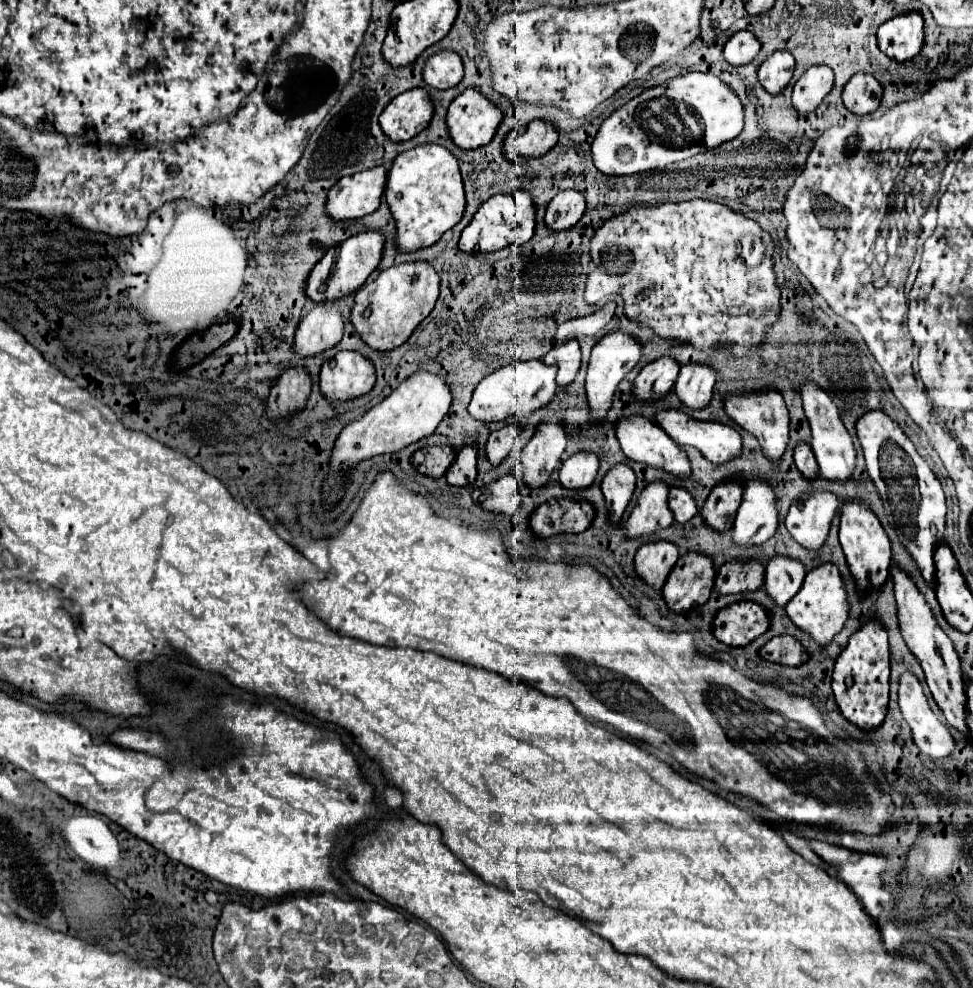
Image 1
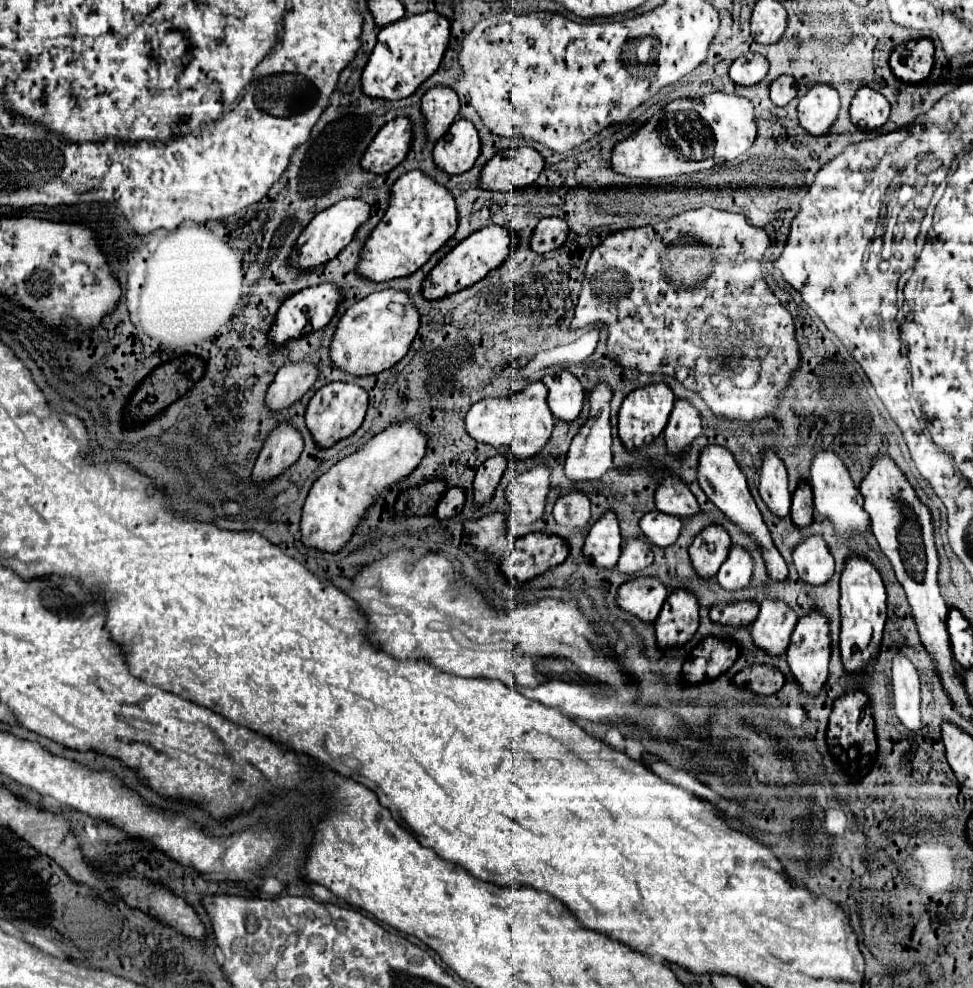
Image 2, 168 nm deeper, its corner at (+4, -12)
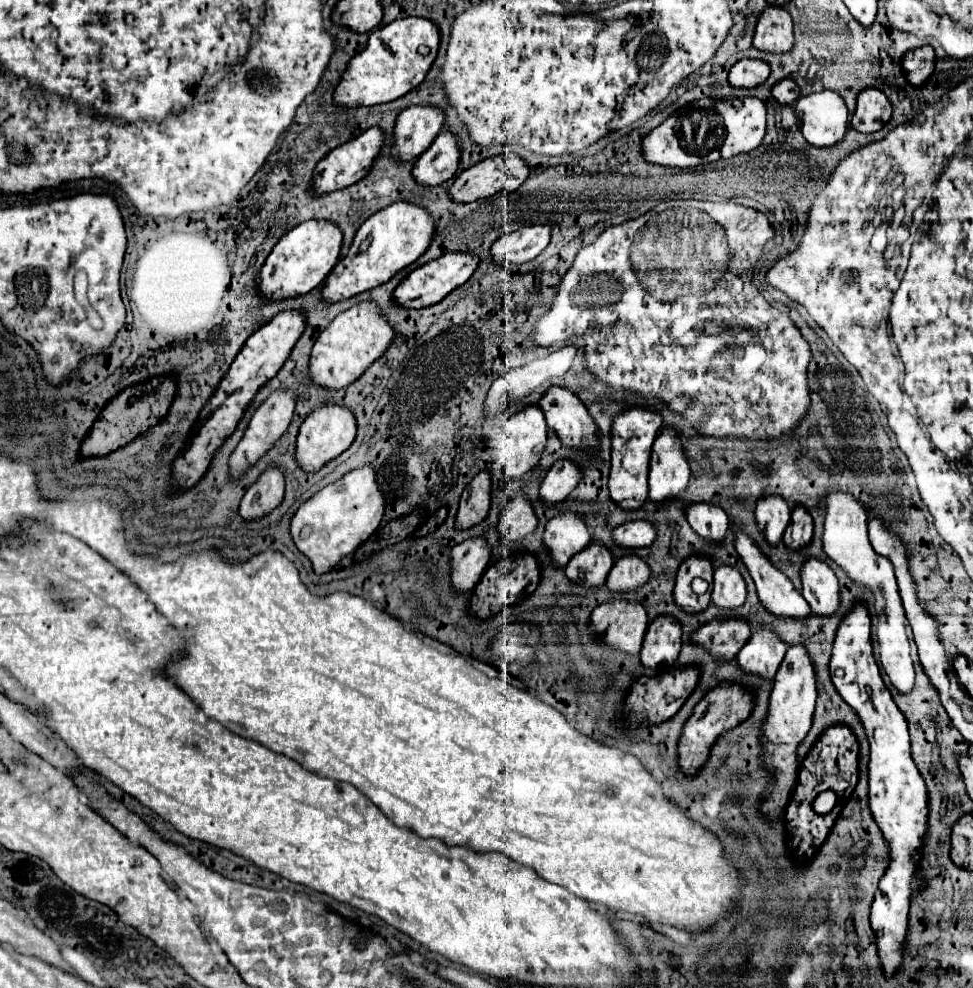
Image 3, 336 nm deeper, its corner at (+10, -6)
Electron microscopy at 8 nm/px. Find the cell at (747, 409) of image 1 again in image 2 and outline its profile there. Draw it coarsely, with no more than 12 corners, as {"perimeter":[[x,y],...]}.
{"perimeter":[[773,451],[763,459],[759,495],[779,519],[791,513],[787,471]]}

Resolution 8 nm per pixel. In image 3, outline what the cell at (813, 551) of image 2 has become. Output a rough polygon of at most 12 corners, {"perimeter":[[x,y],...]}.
{"perimeter":[[817,559],[801,567],[803,597],[817,615],[839,605],[833,569]]}

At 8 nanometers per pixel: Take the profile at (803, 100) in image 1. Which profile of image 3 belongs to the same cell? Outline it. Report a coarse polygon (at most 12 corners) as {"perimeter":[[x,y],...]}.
{"perimeter":[[835,91],[799,97],[795,113],[813,147],[847,131],[847,105]]}

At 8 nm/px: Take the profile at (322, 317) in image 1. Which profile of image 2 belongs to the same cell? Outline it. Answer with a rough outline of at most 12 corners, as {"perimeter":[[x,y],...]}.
{"perimeter":[[311,363],[281,367],[267,391],[273,413],[291,407],[313,387]]}

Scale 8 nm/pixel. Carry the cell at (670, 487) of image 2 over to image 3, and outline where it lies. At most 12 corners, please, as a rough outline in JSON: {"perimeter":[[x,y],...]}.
{"perimeter":[[691,503],[685,517],[701,537],[723,541],[729,517],[719,505]]}

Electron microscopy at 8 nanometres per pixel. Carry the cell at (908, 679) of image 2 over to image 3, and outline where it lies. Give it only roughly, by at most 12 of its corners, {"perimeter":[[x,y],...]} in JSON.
{"perimeter":[[845,491],[825,497],[823,551],[867,585],[881,665],[899,695],[915,683],[893,565]]}

